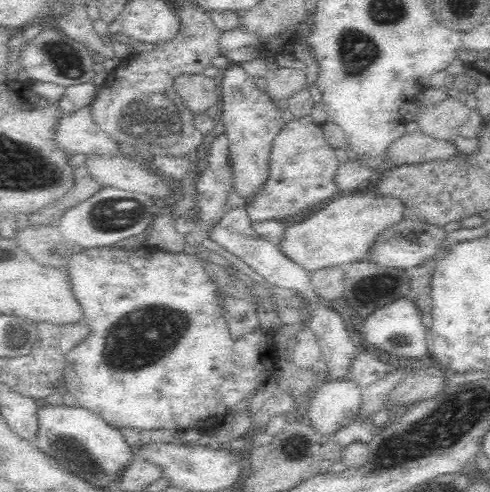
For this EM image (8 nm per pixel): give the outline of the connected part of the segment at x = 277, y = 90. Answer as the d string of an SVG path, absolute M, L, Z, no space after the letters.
M280 67L277 70L268 70L265 74L266 94L269 94L274 100L288 99L298 91L307 88L306 75L304 68Z

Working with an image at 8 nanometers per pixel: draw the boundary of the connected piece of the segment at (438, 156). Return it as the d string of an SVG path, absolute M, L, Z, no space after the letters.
M418 130L405 133L386 153L391 158L387 161L387 166L390 167L410 163L433 165L436 161L456 160L459 154L460 151L456 148L454 140L435 140Z

